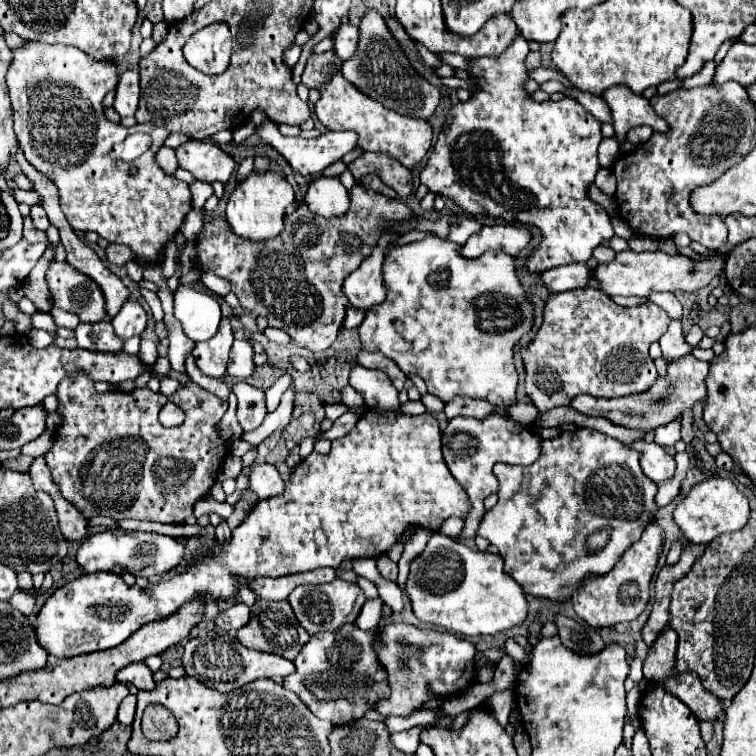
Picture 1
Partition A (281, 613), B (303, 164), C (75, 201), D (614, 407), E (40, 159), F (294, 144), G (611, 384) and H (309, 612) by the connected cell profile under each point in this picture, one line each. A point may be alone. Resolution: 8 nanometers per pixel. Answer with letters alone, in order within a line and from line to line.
A
B F
C E
D
G
H

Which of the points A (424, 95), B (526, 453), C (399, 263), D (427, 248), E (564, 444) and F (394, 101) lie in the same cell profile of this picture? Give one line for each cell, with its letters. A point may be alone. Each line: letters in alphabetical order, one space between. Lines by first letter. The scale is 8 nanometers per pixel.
A F
B
C D
E

